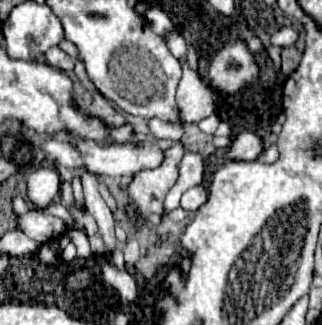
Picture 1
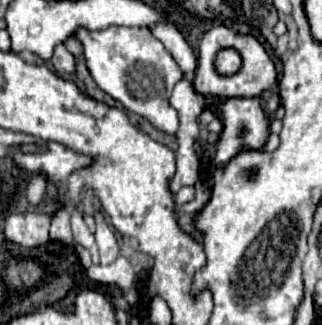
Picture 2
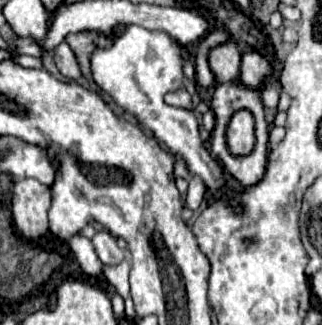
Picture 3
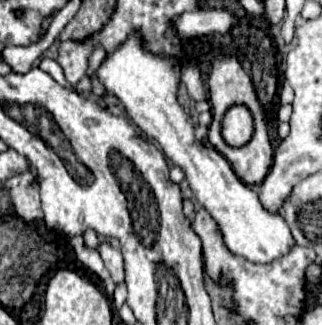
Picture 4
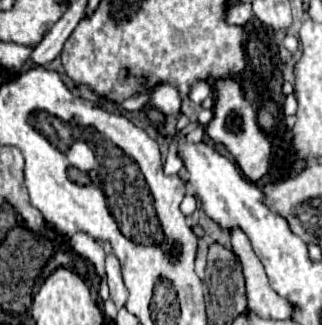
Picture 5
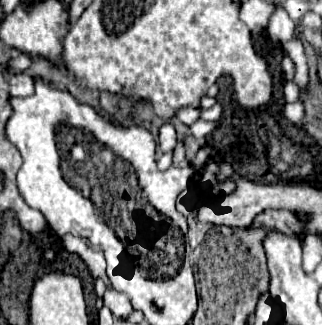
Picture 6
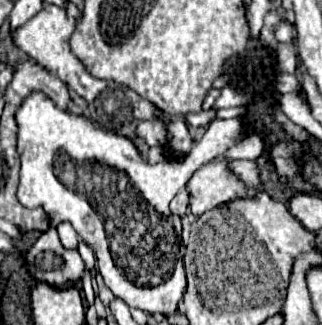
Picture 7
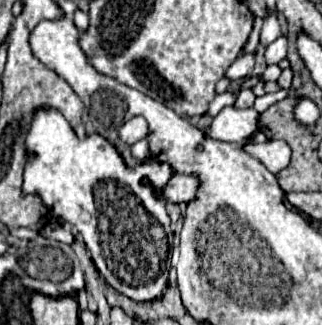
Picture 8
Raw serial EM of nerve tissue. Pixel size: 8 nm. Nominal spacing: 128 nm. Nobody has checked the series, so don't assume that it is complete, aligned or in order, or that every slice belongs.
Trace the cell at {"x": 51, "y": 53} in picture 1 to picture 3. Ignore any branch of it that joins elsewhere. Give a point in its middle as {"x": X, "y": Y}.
{"x": 67, "y": 63}

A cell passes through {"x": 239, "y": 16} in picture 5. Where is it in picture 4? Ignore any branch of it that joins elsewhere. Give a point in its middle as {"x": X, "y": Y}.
{"x": 194, "y": 25}

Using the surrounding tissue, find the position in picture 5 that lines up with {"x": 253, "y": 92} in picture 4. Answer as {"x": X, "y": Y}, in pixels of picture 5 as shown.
{"x": 253, "y": 92}

